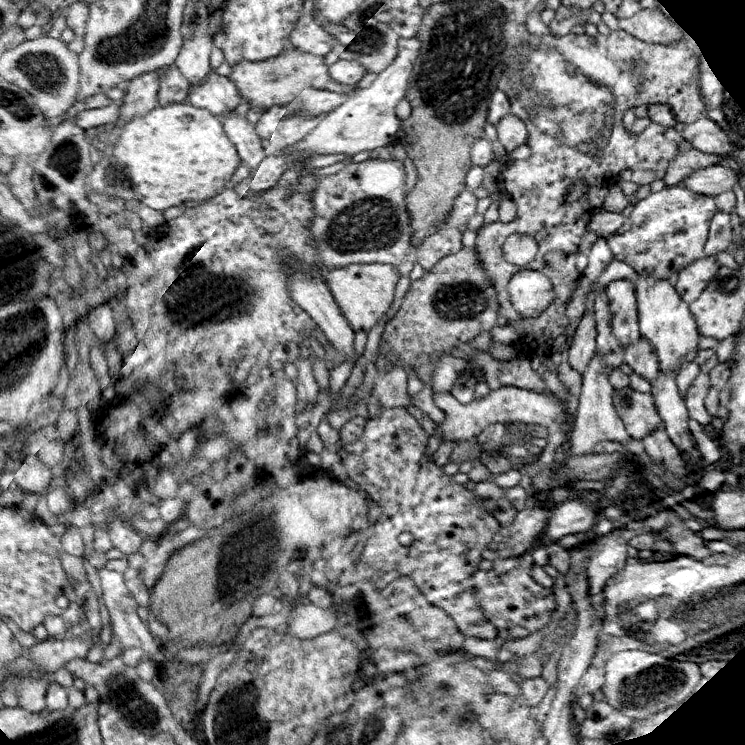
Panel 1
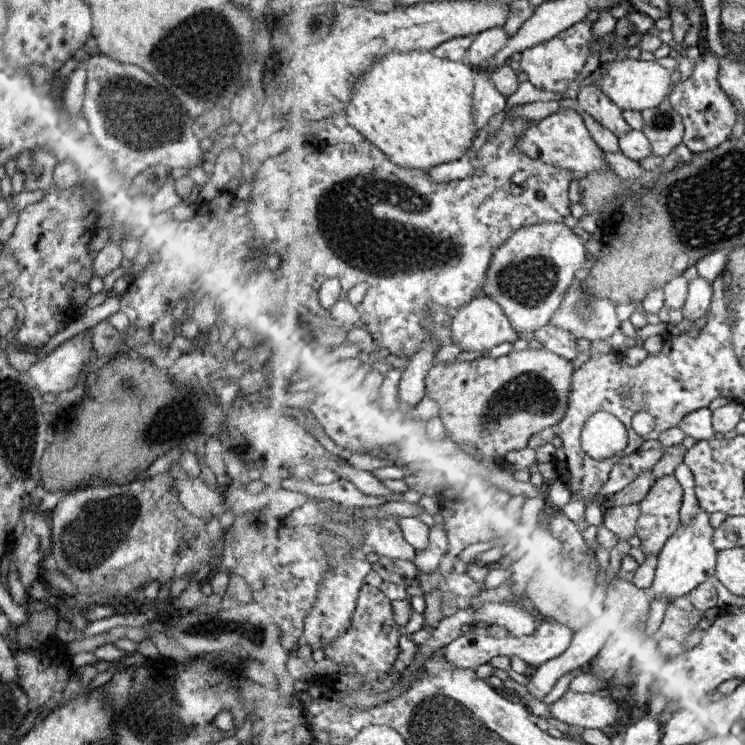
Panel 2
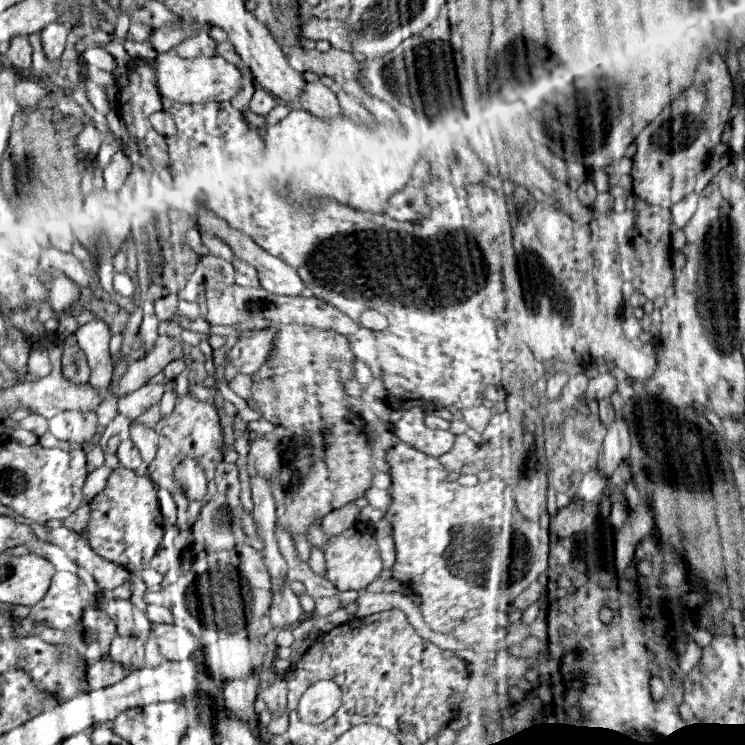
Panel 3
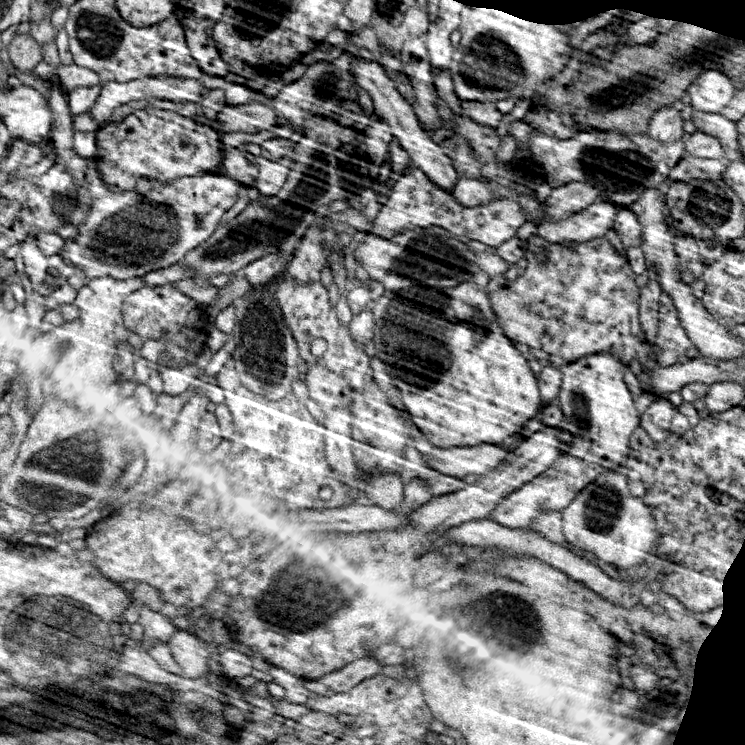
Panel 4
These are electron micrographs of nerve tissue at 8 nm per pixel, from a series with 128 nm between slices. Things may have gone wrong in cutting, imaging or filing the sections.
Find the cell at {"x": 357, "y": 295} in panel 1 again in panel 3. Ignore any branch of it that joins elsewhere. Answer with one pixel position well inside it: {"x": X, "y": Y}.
{"x": 277, "y": 277}

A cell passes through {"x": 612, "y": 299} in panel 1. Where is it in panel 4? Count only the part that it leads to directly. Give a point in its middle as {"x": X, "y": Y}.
{"x": 164, "y": 145}

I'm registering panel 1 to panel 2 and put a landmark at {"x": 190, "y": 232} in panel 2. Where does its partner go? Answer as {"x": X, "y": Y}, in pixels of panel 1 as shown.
{"x": 90, "y": 452}

